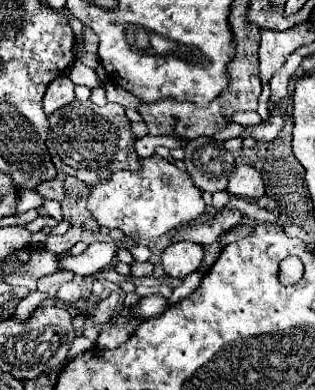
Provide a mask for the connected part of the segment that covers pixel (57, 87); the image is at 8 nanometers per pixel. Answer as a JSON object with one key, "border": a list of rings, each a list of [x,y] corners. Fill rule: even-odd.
{"border":[[[57,76],[49,86],[47,86],[47,92],[45,92],[45,98],[43,98],[43,110],[47,114],[51,114],[53,110],[65,106],[65,104],[71,104],[75,100],[75,92],[73,92],[73,82],[69,80],[69,76]]]}

